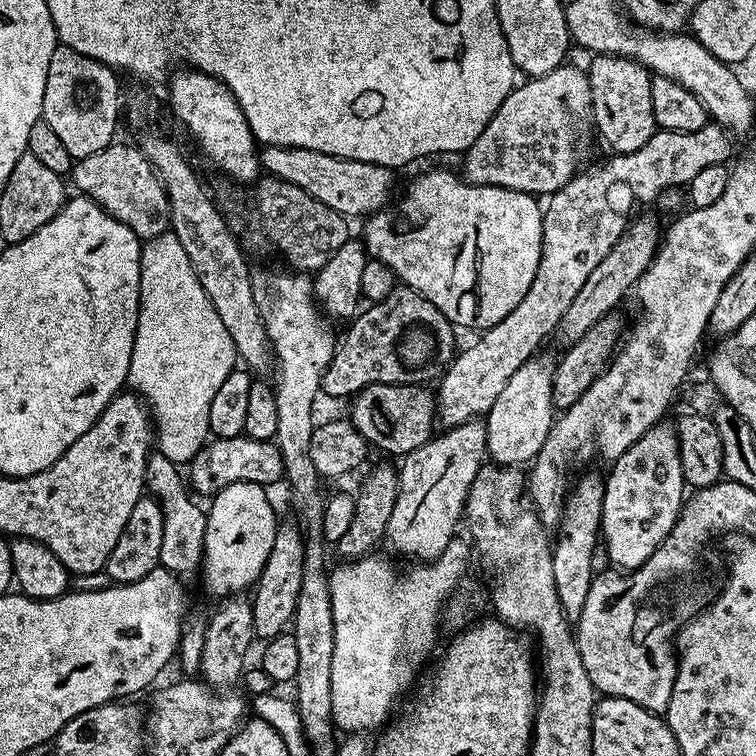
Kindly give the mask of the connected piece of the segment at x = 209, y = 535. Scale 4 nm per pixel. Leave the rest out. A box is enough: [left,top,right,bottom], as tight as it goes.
[202,484,278,598]

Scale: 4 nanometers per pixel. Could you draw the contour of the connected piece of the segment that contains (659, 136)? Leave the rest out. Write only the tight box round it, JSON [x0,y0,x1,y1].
[620,122,733,206]

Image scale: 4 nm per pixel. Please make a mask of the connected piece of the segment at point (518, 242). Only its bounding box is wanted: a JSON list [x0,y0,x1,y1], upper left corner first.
[362,168,544,330]

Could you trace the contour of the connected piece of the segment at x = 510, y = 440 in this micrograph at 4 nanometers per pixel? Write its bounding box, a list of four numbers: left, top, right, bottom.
[486,358,554,466]

